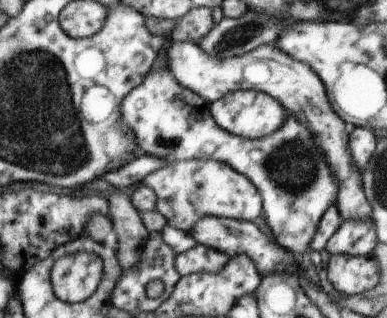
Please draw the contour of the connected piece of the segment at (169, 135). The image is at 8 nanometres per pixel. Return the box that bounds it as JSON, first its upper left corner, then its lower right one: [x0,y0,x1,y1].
[120,38,337,253]

